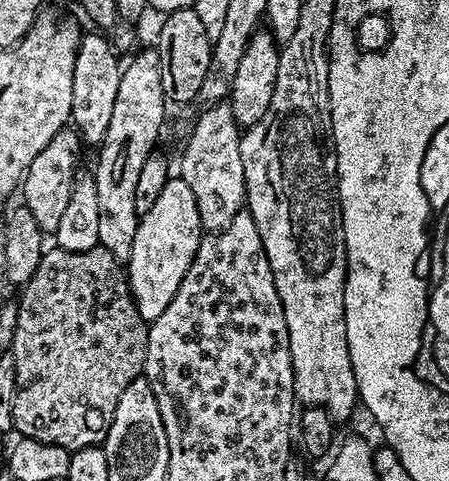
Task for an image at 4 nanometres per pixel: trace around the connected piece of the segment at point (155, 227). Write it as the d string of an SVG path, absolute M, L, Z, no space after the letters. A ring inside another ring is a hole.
M180 176L170 177L163 192L159 192L155 204L151 204L151 208L140 215L135 244L127 263L129 290L133 293L139 316L143 316L146 323L152 324L161 315L163 308L171 304L175 292L179 292L179 284L183 284L183 276L202 237L199 212L191 188L187 188Z

